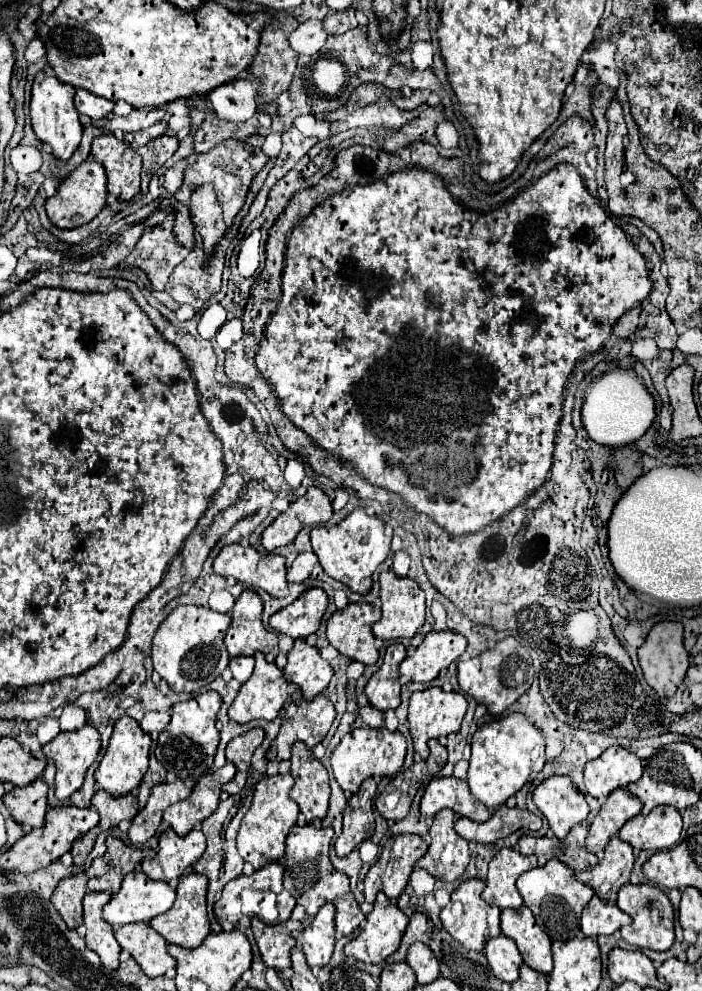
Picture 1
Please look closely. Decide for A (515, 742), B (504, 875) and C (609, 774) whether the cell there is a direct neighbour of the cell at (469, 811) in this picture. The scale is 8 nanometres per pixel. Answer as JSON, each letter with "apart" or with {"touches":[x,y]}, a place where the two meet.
{"A":{"touches":[476,797]},"B":"apart","C":"apart"}

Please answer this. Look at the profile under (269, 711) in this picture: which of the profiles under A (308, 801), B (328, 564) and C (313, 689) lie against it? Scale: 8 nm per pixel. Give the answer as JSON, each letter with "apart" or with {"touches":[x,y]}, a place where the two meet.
{"A":"apart","B":"apart","C":{"touches":[284,676]}}

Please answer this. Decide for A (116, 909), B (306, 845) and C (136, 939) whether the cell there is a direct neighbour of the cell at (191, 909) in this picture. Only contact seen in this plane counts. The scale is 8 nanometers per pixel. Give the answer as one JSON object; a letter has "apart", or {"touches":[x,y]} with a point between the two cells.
{"A":{"touches":[167,909]},"B":"apart","C":{"touches":[158,933]}}

